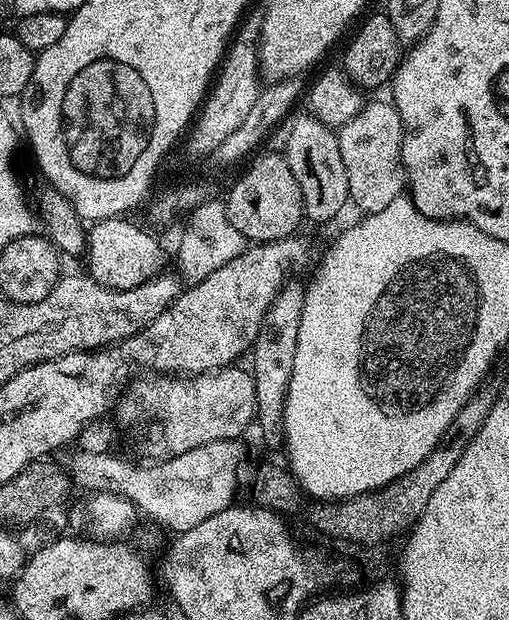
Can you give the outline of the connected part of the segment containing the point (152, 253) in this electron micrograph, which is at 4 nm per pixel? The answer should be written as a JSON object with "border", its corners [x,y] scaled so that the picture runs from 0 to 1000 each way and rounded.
{"border":[[[251,352],[187,356],[171,369],[171,444],[204,465],[255,468],[279,461],[324,437],[322,406],[314,394],[283,368],[257,361]]]}

